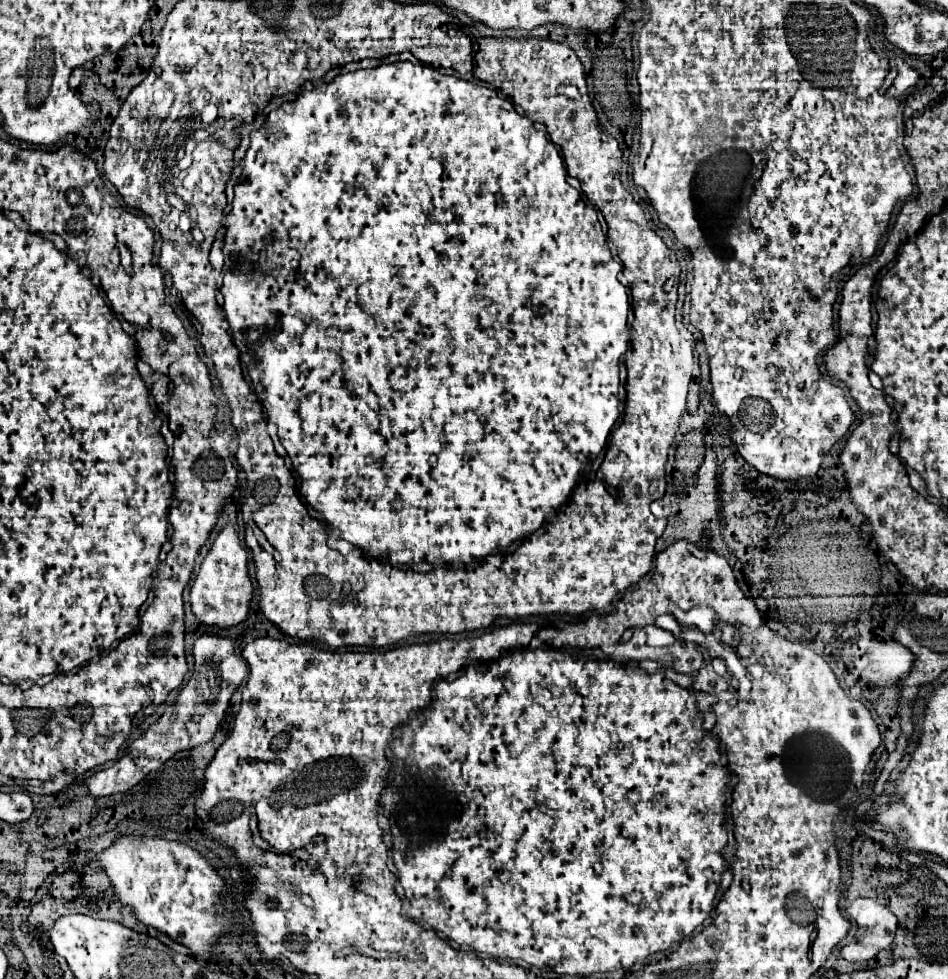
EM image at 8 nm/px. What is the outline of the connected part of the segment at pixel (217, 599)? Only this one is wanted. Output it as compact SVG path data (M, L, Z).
M228 525L214 541L212 549L208 551L200 571L190 589L190 603L192 613L202 625L228 629L242 623L250 611L250 601L254 595L254 587L248 575L248 553L240 547L238 533L232 525Z

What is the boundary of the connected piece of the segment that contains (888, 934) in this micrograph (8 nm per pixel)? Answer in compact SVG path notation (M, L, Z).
M866 897L852 901L846 913L856 921L858 931L854 939L842 947L842 957L852 963L862 963L886 949L896 933L894 913Z

